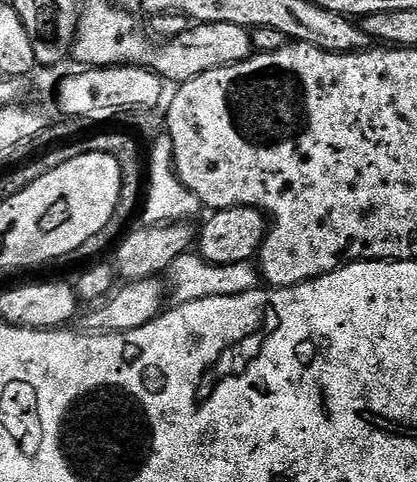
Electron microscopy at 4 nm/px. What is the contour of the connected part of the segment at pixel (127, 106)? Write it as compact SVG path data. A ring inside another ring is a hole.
M125 65L122 67L94 67L81 70L81 75L72 75L60 83L60 92L56 99L60 102L60 115L77 115L96 121L103 111L119 113L139 107L160 107L160 98L164 95L165 80L155 71L143 65Z

